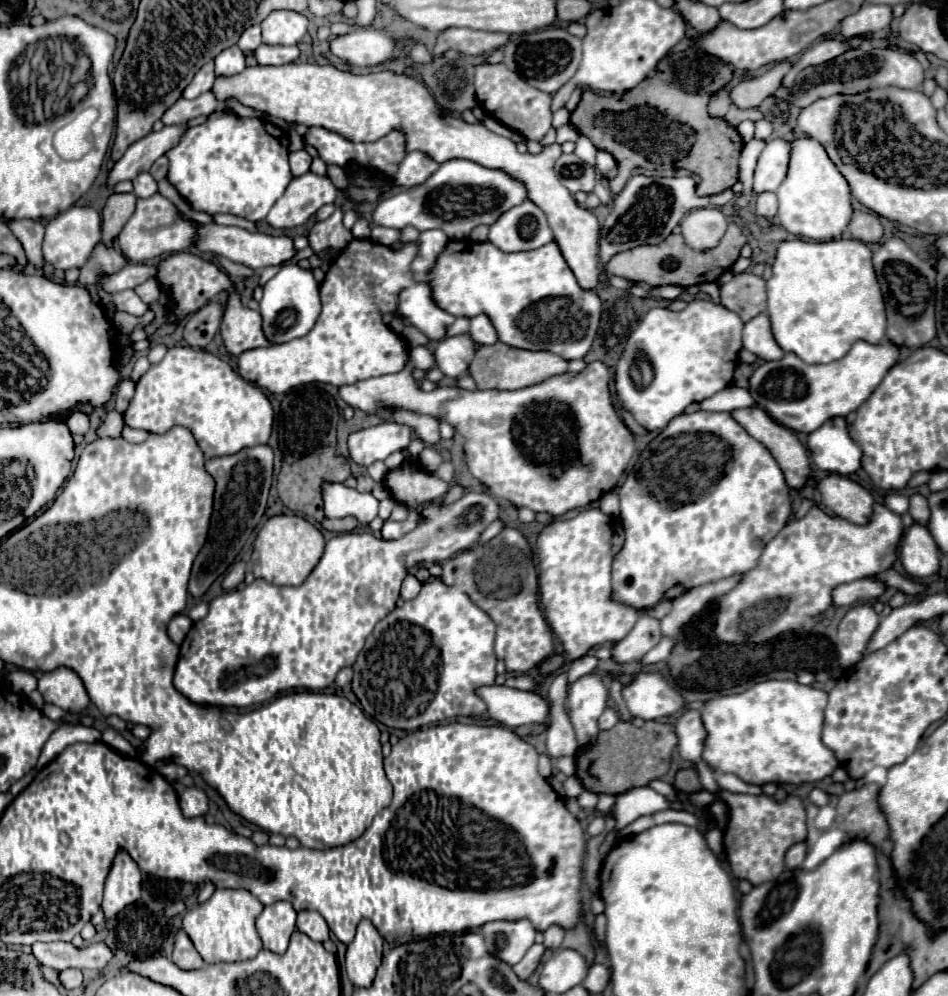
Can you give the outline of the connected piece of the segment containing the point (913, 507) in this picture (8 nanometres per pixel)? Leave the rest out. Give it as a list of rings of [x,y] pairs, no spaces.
[[[911,496],[911,502],[909,502],[909,514],[913,516],[913,520],[917,524],[923,524],[927,526],[929,524],[929,506],[927,506],[927,500],[923,496]]]

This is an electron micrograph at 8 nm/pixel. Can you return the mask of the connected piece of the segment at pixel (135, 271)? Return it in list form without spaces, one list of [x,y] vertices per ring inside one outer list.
[[[125,264],[119,272],[105,274],[99,284],[101,284],[103,292],[115,294],[115,292],[121,292],[121,290],[127,290],[127,288],[135,288],[137,284],[141,284],[141,282],[145,282],[149,278],[155,278],[155,274],[157,274],[155,266]]]

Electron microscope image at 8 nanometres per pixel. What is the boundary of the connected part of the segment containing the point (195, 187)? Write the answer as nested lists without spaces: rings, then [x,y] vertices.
[[[213,112],[205,124],[189,128],[181,142],[167,152],[167,158],[169,182],[189,202],[191,210],[209,216],[235,214],[259,222],[293,180],[285,132],[263,120],[235,118],[223,112]]]

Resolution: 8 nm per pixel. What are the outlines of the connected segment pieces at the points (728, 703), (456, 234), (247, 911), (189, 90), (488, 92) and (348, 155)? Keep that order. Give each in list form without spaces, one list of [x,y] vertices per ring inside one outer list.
[[[765,680],[741,694],[713,698],[701,710],[707,732],[701,758],[713,772],[735,774],[747,784],[819,782],[839,766],[835,754],[821,742],[825,706],[827,692],[795,680]]]
[[[447,160],[423,184],[403,188],[393,196],[383,198],[373,212],[373,222],[377,226],[399,230],[405,226],[415,226],[417,230],[439,228],[449,236],[449,240],[463,240],[469,238],[475,226],[491,226],[503,212],[521,204],[523,200],[527,200],[525,186],[509,178],[505,172],[485,168],[471,160]]]
[[[217,888],[205,904],[199,904],[185,914],[183,928],[207,964],[251,960],[259,954],[263,944],[255,930],[255,920],[261,910],[263,904],[251,892]]]
[[[209,60],[207,64],[203,64],[203,68],[195,74],[195,78],[191,80],[191,84],[185,88],[183,98],[197,98],[199,94],[209,92],[213,88],[215,78],[217,78],[215,76],[215,66],[213,66],[213,60]]]
[[[477,64],[475,66],[475,90],[477,100],[487,114],[517,130],[523,138],[541,142],[551,128],[551,94],[529,86],[525,80],[515,76],[505,64]]]
[[[307,128],[307,134],[303,136],[305,144],[313,146],[319,154],[319,158],[329,166],[329,164],[335,164],[335,166],[341,166],[341,168],[347,168],[347,166],[359,166],[359,168],[371,168],[387,178],[393,178],[399,164],[403,162],[405,158],[405,136],[403,132],[399,130],[391,130],[387,136],[371,142],[371,144],[355,144],[353,140],[343,140],[343,136],[339,136],[337,132],[327,132],[327,128]]]

